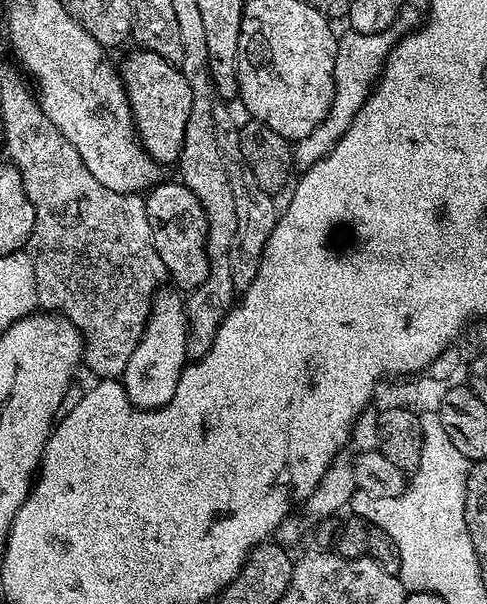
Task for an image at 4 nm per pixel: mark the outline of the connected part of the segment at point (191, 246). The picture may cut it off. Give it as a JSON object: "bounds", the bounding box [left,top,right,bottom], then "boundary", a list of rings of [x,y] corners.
{"bounds":[146,183,211,291],"boundary":[[[160,183],[146,194],[147,218],[153,247],[157,247],[157,255],[161,255],[161,263],[167,268],[170,284],[190,291],[205,283],[205,275],[209,275],[211,260],[207,254],[207,216],[205,207],[201,207],[197,195],[193,195],[189,187],[182,183],[174,184]]]}

